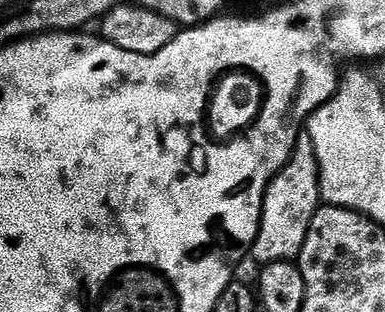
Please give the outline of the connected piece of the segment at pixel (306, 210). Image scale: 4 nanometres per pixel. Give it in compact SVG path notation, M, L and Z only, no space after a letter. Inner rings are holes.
M302 132L297 136L297 143L289 163L269 181L265 188L261 223L259 232L255 236L251 258L254 258L257 264L293 262L300 259L303 240L307 240L311 220L322 205L321 173L317 167L315 148L308 133Z

